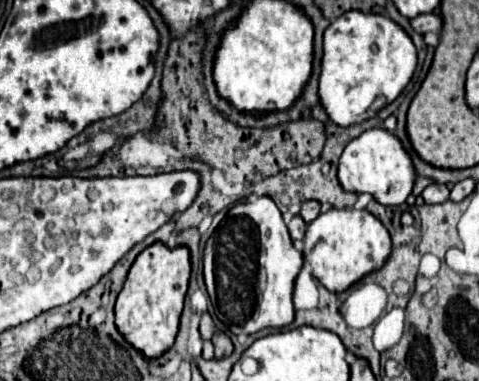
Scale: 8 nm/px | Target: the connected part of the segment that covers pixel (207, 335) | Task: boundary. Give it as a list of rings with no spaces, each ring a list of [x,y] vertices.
[[[207,312],[201,316],[199,332],[201,332],[201,338],[203,338],[203,340],[211,340],[211,336],[213,336],[213,332],[215,332],[215,324],[213,324],[213,320],[211,320],[211,316],[209,316]]]

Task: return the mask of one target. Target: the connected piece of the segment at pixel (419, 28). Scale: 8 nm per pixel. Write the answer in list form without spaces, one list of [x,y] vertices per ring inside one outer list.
[[[419,14],[417,18],[411,20],[411,26],[415,32],[425,34],[425,32],[439,32],[441,30],[441,16],[439,14]]]

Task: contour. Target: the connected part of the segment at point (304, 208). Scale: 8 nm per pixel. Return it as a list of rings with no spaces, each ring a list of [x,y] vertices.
[[[315,200],[303,202],[303,204],[301,204],[301,218],[303,218],[307,224],[313,222],[313,220],[319,216],[319,208],[321,208],[321,204],[315,202]]]

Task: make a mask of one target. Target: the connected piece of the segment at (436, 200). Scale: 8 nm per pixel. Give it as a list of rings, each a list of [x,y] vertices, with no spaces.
[[[429,184],[421,196],[423,196],[425,204],[441,204],[441,202],[449,200],[449,188],[445,184]]]

